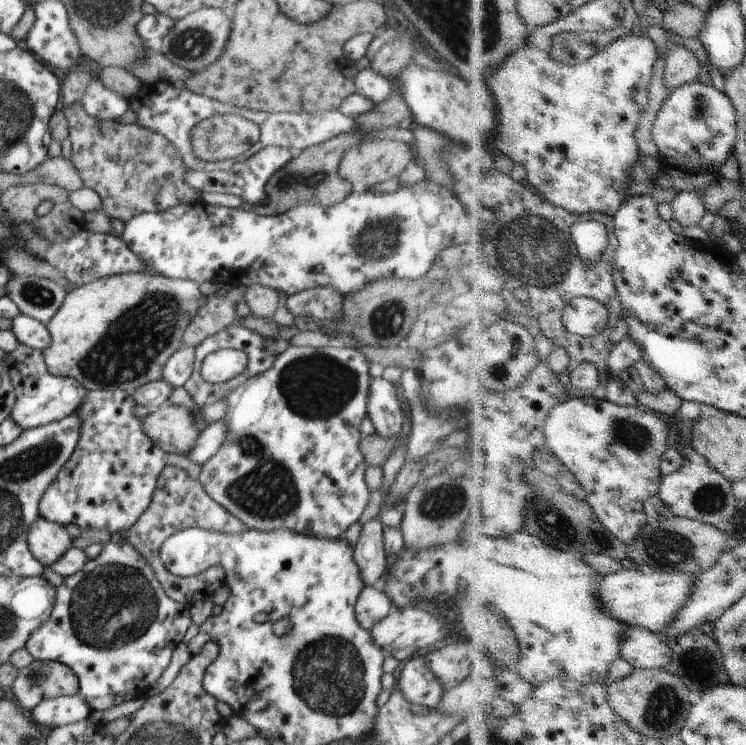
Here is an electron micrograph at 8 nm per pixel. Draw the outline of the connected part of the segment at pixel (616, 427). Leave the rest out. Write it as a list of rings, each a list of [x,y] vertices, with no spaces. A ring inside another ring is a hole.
[[[576,398],[560,404],[546,424],[547,445],[582,485],[584,497],[595,508],[596,515],[626,545],[634,545],[650,525],[645,510],[650,498],[659,495],[665,475],[662,460],[670,446],[670,421],[644,412],[642,408],[621,406],[607,399]]]

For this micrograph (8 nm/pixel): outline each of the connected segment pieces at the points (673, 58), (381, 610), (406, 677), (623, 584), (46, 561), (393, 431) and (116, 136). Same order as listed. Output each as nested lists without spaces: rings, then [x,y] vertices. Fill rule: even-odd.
[[[676,47],[666,60],[664,80],[669,92],[676,91],[689,83],[697,82],[702,74],[702,64],[690,48]]]
[[[364,586],[355,605],[355,618],[359,626],[368,632],[394,609],[389,597],[378,586]]]
[[[407,652],[408,660],[402,662],[399,670],[397,671],[398,686],[401,694],[405,700],[410,704],[421,704],[426,706],[432,711],[437,708],[443,696],[443,687],[437,680],[437,677],[428,669],[423,657],[412,658],[410,652]]]
[[[622,570],[602,575],[597,586],[599,604],[628,625],[639,625],[654,633],[667,630],[685,607],[698,575],[664,573],[652,570]]]
[[[43,517],[28,530],[28,549],[44,568],[59,560],[72,547],[71,542],[64,525],[49,522]]]
[[[382,377],[372,378],[367,416],[380,437],[388,439],[400,434],[405,416],[401,408],[399,387]]]
[[[75,103],[64,107],[69,125],[69,139],[72,143],[72,160],[83,187],[94,190],[101,199],[103,212],[112,220],[126,223],[135,215],[149,211],[164,211],[171,207],[181,207],[192,202],[194,190],[183,182],[187,169],[175,147],[160,134],[134,124],[120,124],[117,120],[102,121],[90,117],[81,106]]]

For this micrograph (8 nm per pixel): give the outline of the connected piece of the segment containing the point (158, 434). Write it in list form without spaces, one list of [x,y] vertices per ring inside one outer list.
[[[177,405],[162,406],[150,416],[141,420],[141,428],[146,437],[166,453],[184,455],[199,436],[194,426],[197,409]]]

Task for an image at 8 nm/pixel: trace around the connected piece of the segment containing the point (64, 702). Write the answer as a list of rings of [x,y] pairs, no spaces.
[[[63,695],[62,697],[42,700],[30,714],[34,724],[55,729],[56,727],[76,723],[88,718],[92,710],[79,696]]]

